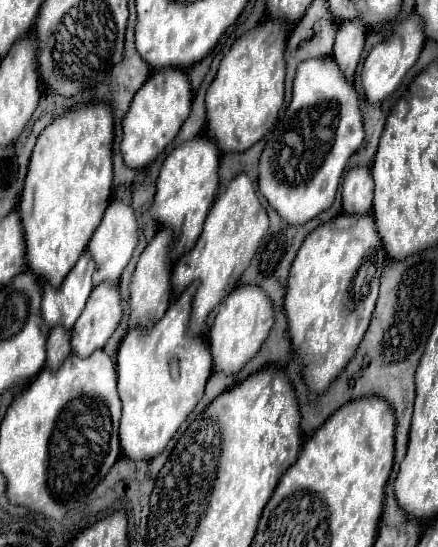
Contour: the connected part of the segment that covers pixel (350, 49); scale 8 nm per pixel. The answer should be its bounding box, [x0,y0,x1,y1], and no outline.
[332,20,366,82]

